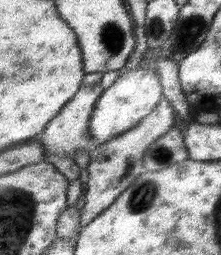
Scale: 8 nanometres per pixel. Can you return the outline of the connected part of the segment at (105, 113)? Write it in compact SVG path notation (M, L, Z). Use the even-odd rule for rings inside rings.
M139 68L120 77L116 84L105 89L104 96L100 98L90 122L90 131L94 139L100 143L106 143L141 125L143 120L148 118L166 98L160 79L161 75L157 70Z

